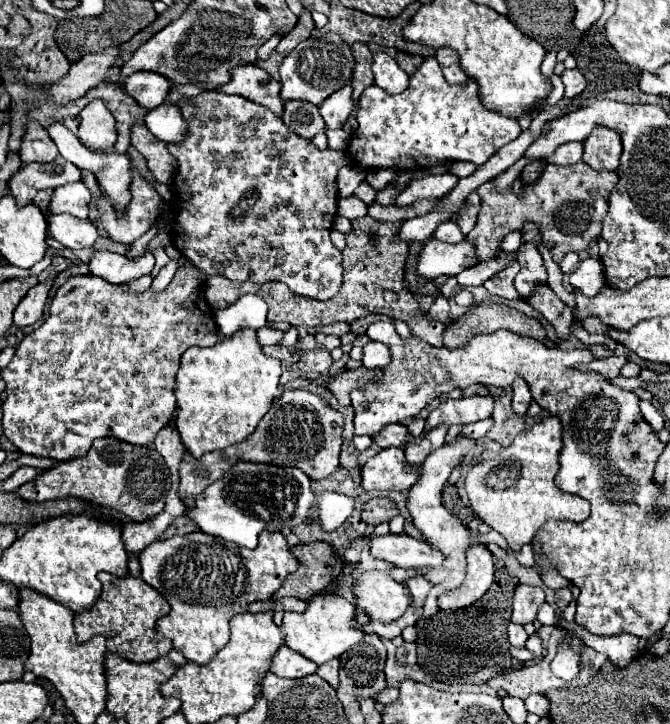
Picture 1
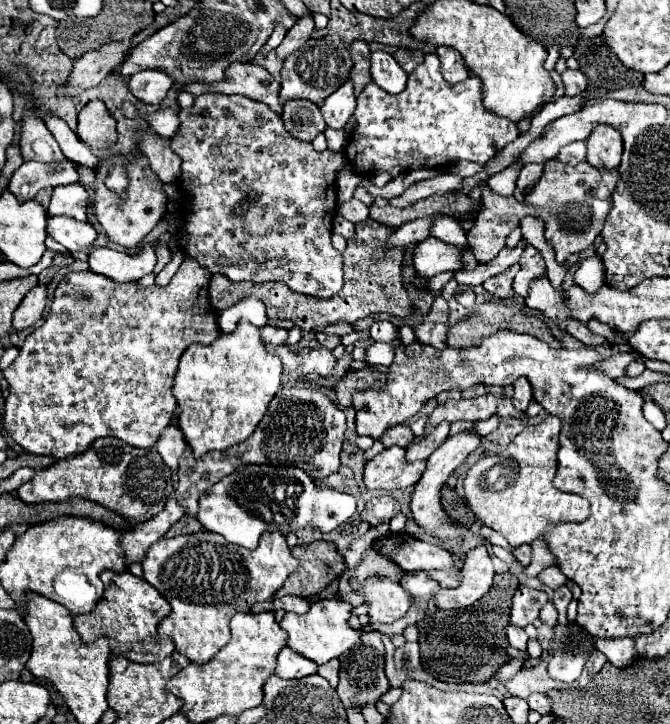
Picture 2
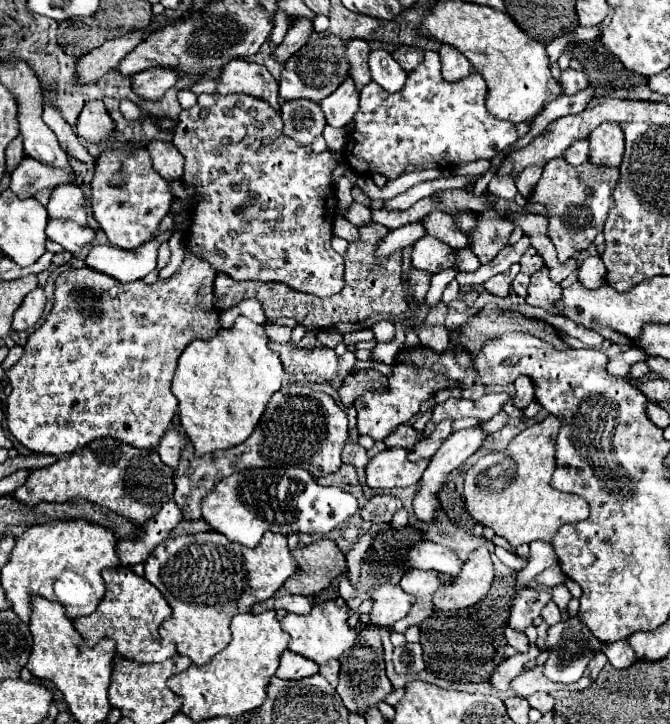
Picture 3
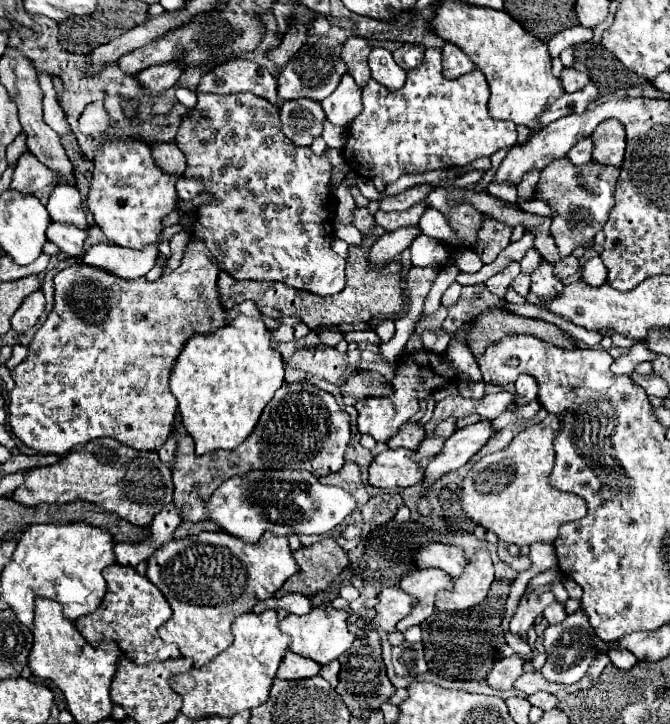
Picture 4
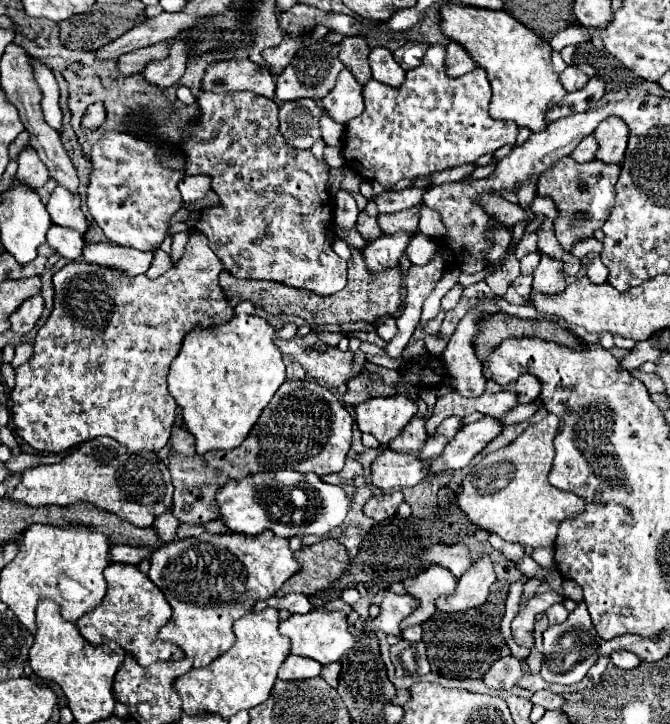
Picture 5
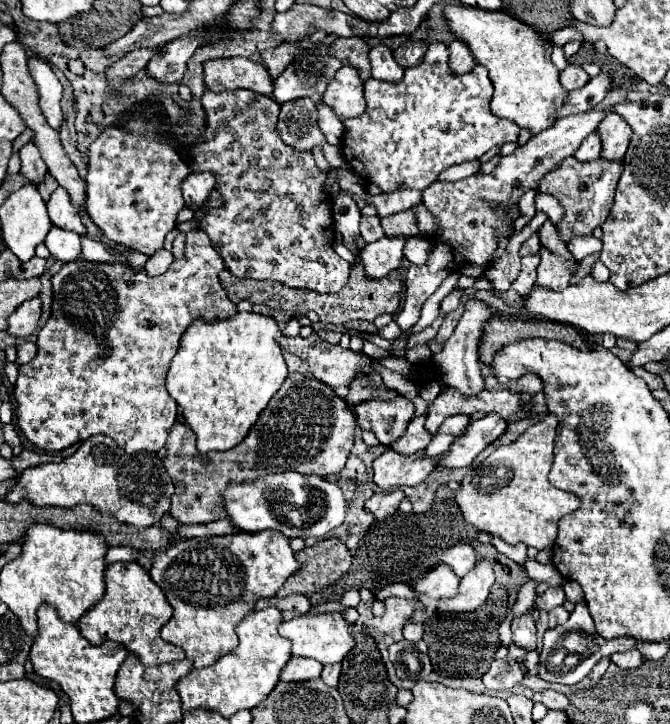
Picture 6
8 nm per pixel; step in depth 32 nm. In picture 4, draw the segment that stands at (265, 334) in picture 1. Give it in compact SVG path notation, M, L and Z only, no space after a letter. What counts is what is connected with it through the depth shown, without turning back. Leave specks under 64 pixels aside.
M280 324L278 328L272 328L272 340L276 340L276 342L290 342L290 340L294 340L294 328L286 326L286 324Z

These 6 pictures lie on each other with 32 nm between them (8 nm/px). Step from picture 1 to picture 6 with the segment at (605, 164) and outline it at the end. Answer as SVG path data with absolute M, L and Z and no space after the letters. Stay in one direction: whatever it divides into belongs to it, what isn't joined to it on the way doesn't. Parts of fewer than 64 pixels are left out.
M608 114L600 126L596 128L596 134L600 136L600 142L604 144L604 152L600 152L600 158L604 160L622 160L632 136L632 128L622 120L618 114Z

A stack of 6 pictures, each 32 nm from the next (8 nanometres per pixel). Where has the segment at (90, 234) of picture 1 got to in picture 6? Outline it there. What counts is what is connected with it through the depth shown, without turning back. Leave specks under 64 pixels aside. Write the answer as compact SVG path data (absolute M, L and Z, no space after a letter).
M52 226L46 236L46 246L56 260L72 262L72 260L80 258L82 244L80 244L80 234L76 234L76 232L68 232L64 228Z

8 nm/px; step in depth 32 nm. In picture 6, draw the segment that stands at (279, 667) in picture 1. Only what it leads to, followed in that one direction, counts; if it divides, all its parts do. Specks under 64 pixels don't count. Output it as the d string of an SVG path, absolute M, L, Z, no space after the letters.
M292 656L288 664L280 672L282 682L302 682L302 680L312 680L318 678L322 672L322 664L312 660L312 658L300 658Z

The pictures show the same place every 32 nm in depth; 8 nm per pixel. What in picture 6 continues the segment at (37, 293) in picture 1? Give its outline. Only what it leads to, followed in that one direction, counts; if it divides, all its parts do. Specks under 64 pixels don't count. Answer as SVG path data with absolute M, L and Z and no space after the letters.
M32 298L32 300L26 300L22 306L16 308L16 312L8 318L8 332L16 338L26 338L30 336L36 326L38 326L38 320L40 320L40 314L42 314L42 302L40 298Z

